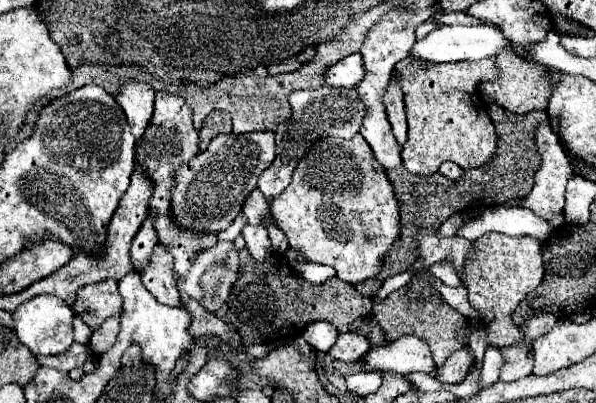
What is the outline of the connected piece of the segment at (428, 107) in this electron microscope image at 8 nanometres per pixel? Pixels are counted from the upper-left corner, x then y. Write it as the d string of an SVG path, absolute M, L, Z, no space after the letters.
M408 56L400 60L394 70L400 74L408 118L408 140L402 148L402 160L408 172L430 176L438 172L440 164L446 160L452 160L462 168L476 168L492 158L496 130L488 118L488 104L478 94L478 82L498 78L494 58L432 64L416 62L416 58Z

